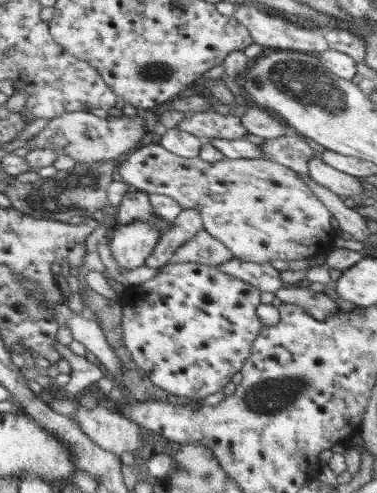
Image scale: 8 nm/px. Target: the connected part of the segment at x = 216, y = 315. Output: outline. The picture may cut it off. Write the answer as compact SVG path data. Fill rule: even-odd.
M175 263L175 265L165 265L159 268L158 274L146 282L127 286L119 295L119 302L123 306L122 323L123 343L131 353L131 359L139 369L143 369L148 379L166 393L176 396L191 398L192 400L203 401L208 395L221 392L224 387L232 381L232 377L237 371L241 371L243 364L251 353L251 348L259 330L263 327L259 317L255 313L257 306L262 303L260 299L261 291L257 287L251 287L249 283L243 283L241 279L235 279L223 271L219 271L217 266L203 265L203 263Z

